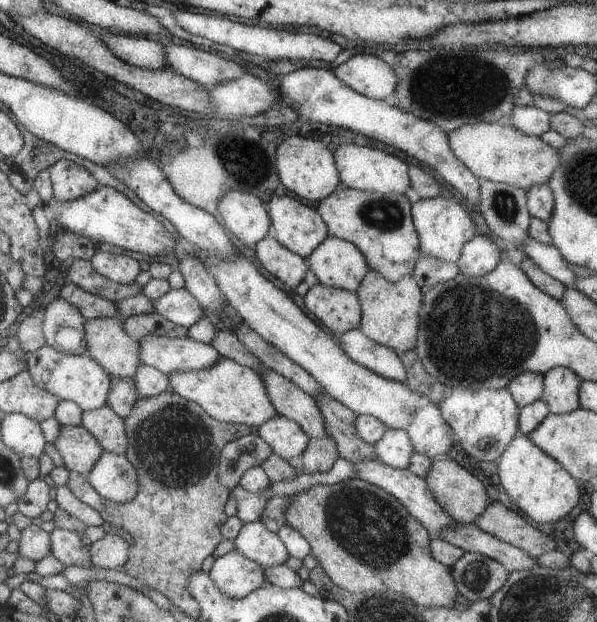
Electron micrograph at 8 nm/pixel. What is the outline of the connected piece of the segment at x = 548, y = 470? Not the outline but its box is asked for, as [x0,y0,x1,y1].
[495,434,580,522]

